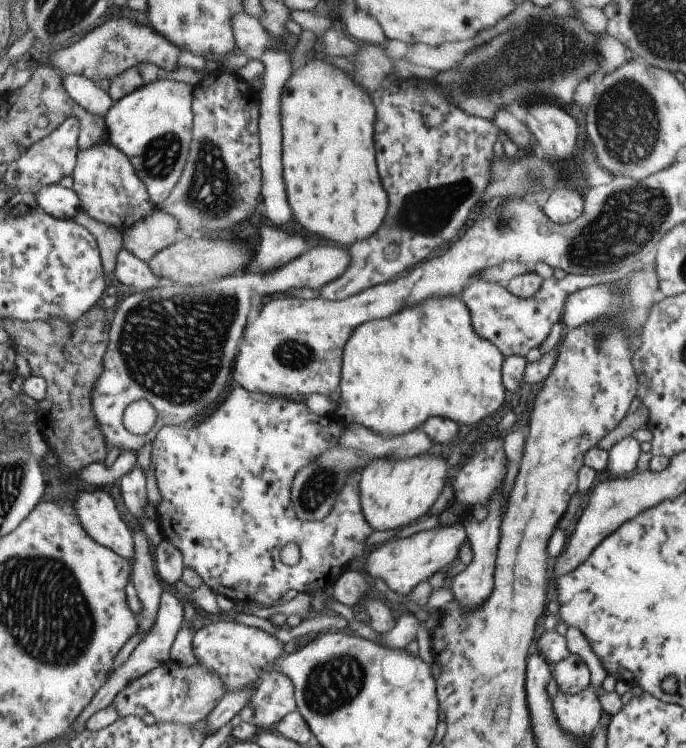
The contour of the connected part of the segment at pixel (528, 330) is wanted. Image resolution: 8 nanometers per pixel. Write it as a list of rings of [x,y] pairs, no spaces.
[[[639,260],[627,268],[619,268],[615,272],[599,276],[566,274],[561,280],[553,277],[543,279],[540,290],[529,299],[516,298],[498,283],[476,278],[471,285],[462,290],[459,298],[470,314],[471,329],[479,339],[493,344],[504,358],[514,355],[524,358],[532,349],[538,349],[547,338],[553,324],[560,322],[564,301],[569,295],[595,284],[621,280],[629,272],[639,270],[642,265],[642,260]]]

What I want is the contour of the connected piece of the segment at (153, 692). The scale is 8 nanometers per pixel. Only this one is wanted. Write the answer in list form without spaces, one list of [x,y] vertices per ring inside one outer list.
[[[168,660],[165,664],[143,674],[136,680],[131,680],[115,697],[111,704],[116,709],[119,717],[133,716],[141,718],[146,713],[151,714],[157,723],[173,721],[185,725],[193,725],[199,720],[205,719],[211,710],[226,694],[226,684],[217,673],[197,664],[191,668],[183,668],[177,662]]]

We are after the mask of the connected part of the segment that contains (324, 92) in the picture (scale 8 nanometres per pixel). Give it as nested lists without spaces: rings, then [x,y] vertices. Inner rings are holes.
[[[321,60],[295,66],[283,86],[280,97],[280,130],[283,134],[283,182],[287,204],[295,222],[325,240],[347,244],[347,240],[365,240],[378,230],[387,212],[387,194],[381,188],[373,156],[373,106],[365,92],[355,88],[351,80],[337,68]]]

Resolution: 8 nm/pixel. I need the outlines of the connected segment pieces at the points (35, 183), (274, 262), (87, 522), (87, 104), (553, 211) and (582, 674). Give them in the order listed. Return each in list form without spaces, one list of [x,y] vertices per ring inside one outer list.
[[[69,116],[48,136],[31,144],[31,147],[22,152],[15,161],[7,164],[6,184],[14,191],[32,191],[37,190],[39,186],[53,185],[59,183],[64,177],[69,177],[76,162],[76,138],[79,124],[77,117]]]
[[[263,224],[259,227],[259,248],[249,270],[271,273],[294,260],[303,250],[303,244],[305,242],[299,234],[287,234],[279,228]]]
[[[93,488],[92,491],[82,489],[74,494],[71,504],[73,513],[90,538],[116,556],[131,562],[135,555],[132,532],[121,520],[111,496],[102,492],[101,488]]]
[[[59,72],[62,76],[61,86],[81,109],[104,118],[113,100],[91,80],[77,74]]]
[[[566,186],[549,192],[542,212],[554,224],[565,225],[581,215],[583,193]]]
[[[572,653],[553,666],[552,680],[557,685],[557,693],[565,695],[575,695],[590,687],[590,673],[583,660]]]

